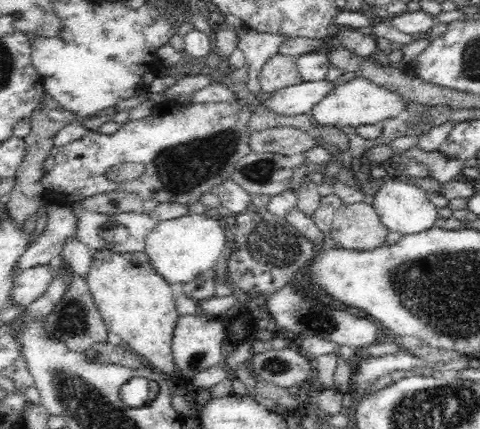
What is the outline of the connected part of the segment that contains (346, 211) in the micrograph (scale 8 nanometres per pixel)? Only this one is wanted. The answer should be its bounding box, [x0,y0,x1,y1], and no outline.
[328,201,388,251]

